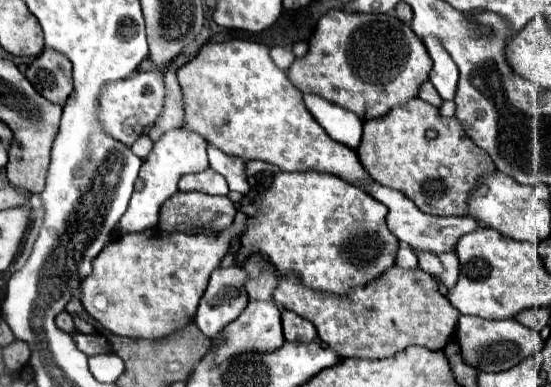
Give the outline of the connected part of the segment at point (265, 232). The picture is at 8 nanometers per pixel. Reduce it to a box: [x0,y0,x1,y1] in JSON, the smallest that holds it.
[235,171,399,295]

